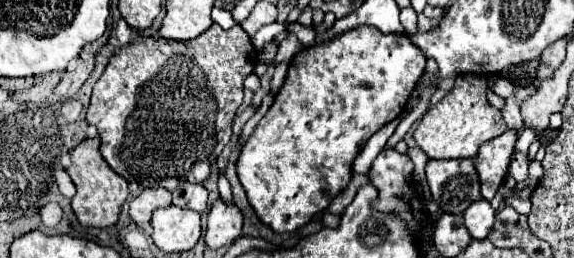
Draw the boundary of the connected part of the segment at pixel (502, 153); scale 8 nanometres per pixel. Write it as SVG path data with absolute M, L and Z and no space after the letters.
M507 129L503 135L483 143L477 153L475 165L477 165L479 183L481 183L481 195L487 201L495 197L497 189L501 187L507 175L509 161L515 151L515 139L517 139L517 131Z

